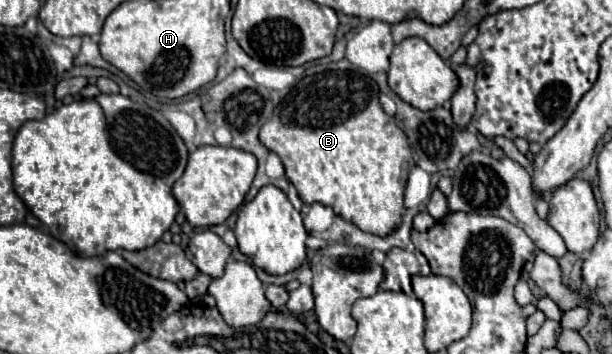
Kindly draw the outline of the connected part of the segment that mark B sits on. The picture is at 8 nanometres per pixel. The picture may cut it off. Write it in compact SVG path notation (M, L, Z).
M326 70L304 76L288 96L276 106L274 116L260 128L260 142L280 156L286 178L298 190L306 204L320 202L334 210L336 216L356 224L360 230L376 236L394 232L404 214L404 188L414 168L406 134L398 128L396 118L388 116L378 102L378 86L372 78L352 70Z

